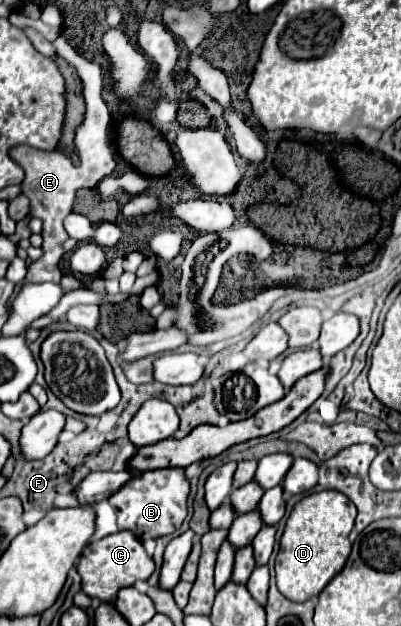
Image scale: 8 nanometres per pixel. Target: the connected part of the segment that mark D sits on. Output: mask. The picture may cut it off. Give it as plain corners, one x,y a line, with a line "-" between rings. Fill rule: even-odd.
319,491
295,503
275,561
277,587
287,599
301,603
319,595
319,591
343,569
351,553
349,533
353,529
355,515
357,509
349,503
347,495
341,495
339,491

